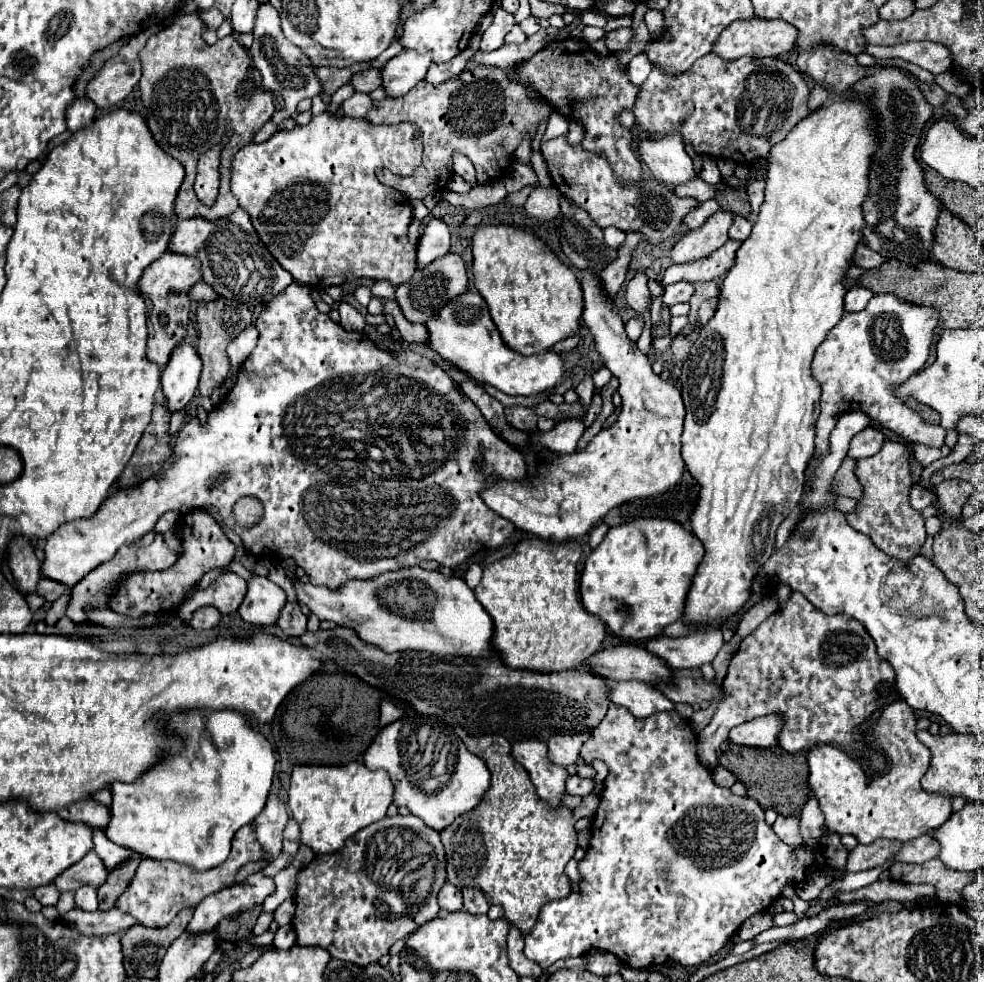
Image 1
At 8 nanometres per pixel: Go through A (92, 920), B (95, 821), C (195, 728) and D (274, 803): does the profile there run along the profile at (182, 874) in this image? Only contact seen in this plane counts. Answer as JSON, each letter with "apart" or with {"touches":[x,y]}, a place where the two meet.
{"A":{"touches":[127,913]},"B":"apart","C":{"touches":[190,865]},"D":{"touches":[258,841]}}

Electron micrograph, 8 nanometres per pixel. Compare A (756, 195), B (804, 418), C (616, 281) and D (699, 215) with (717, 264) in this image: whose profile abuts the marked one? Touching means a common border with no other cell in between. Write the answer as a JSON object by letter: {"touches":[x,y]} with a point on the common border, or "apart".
{"A":"apart","B":{"touches":[732,263]},"C":"apart","D":"apart"}

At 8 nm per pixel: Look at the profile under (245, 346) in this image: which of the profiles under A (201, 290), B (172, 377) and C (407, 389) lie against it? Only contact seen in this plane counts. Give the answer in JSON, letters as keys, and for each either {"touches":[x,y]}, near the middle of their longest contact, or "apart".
{"A":"apart","B":"apart","C":{"touches":[254,345]}}

